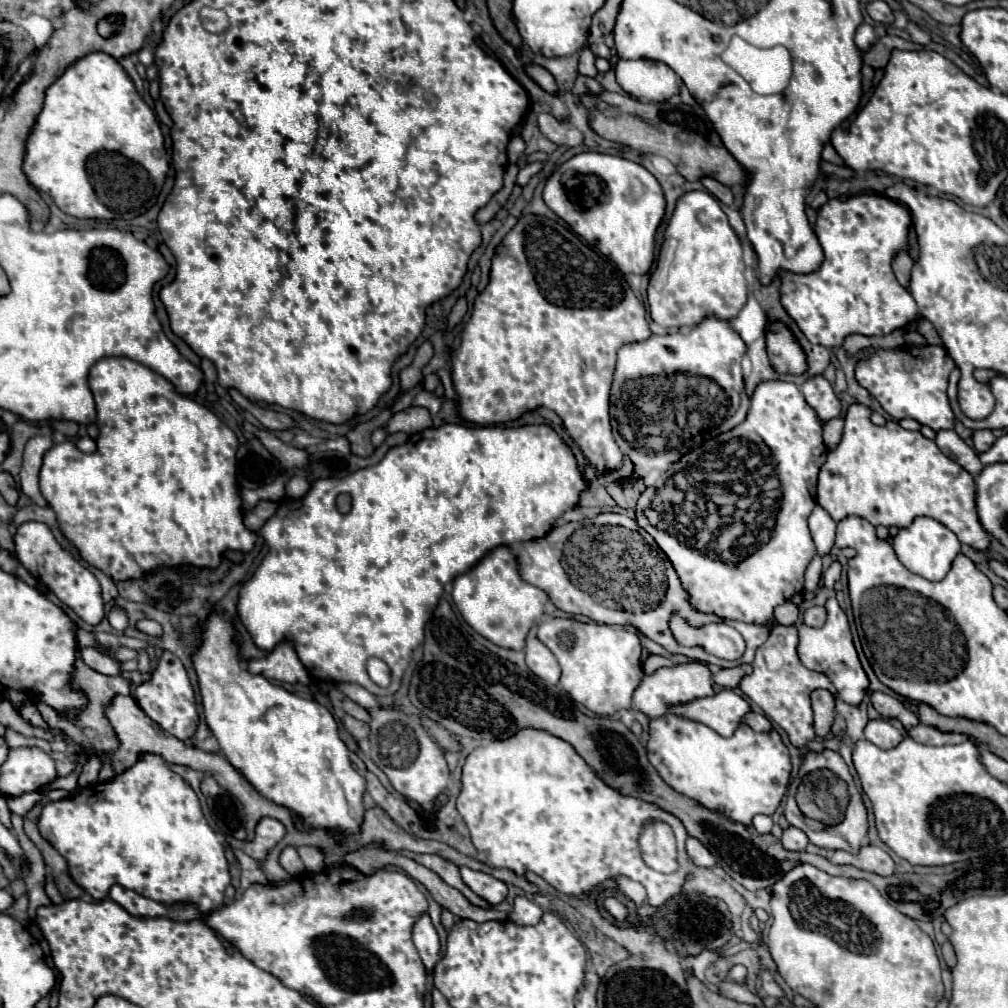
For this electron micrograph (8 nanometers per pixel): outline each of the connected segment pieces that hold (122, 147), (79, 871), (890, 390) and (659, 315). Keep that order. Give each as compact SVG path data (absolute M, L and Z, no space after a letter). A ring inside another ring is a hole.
M92 52L80 58L48 88L44 108L28 136L24 156L24 174L30 184L46 192L62 212L98 220L132 220L150 210L164 186L168 168L170 162L156 114L140 98L118 60L104 52Z
M142 756L128 772L116 776L116 780L112 780L108 784L94 784L90 788L80 790L76 796L62 798L58 802L48 802L44 806L44 810L42 810L42 814L40 814L38 828L40 828L40 834L68 860L70 872L74 876L74 882L80 884L96 900L106 898L112 884L120 884L120 886L124 886L128 890L138 892L144 898L150 898L150 900L156 900L156 902L168 904L168 906L170 904L194 904L200 912L212 912L212 910L216 910L218 906L224 904L224 890L228 886L228 860L224 856L226 836L220 836L218 832L214 832L208 826L208 822L204 820L204 814L202 814L200 802L196 798L196 792L188 786L188 782L184 782L184 778L180 778L178 774L174 774L168 768L168 764L164 764L164 760L160 760L160 756Z
M904 344L900 348L876 348L872 354L856 362L854 376L894 420L912 418L922 426L940 432L954 428L954 412L946 394L948 376L954 368L956 364L944 346Z
M686 192L678 198L664 230L656 270L648 284L650 318L664 328L696 326L708 316L734 318L748 298L742 244L728 224L718 200L708 192Z

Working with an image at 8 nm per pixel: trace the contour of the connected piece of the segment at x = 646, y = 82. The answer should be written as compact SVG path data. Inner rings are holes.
M620 60L614 66L616 82L640 102L662 102L680 92L678 76L656 60Z

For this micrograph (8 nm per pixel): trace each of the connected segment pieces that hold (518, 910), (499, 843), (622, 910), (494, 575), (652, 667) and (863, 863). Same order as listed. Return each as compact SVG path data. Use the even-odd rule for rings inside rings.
M516 896L514 898L514 910L510 912L508 920L512 920L518 926L534 926L540 922L542 918L542 908L536 906L532 900L524 898L524 896Z
M522 730L508 740L490 740L474 748L462 766L462 792L456 800L456 806L470 830L476 850L486 856L490 866L510 868L516 874L530 870L542 876L556 890L570 896L584 896L602 880L624 874L646 888L648 904L660 906L668 896L680 892L692 866L684 850L688 834L680 820L676 820L676 816L660 812L660 808L652 808L652 804L644 804L642 800L620 796L616 790L604 784L588 768L588 764L584 764L584 760L576 756L576 752L572 752L570 744L564 744L564 740L556 740L542 730ZM650 820L666 822L674 830L680 870L662 874L644 864L638 848L638 838L642 834L642 826Z
M610 896L610 898L604 898L602 900L602 906L604 906L604 910L616 920L616 922L624 922L626 918L628 918L628 908L626 908L626 904L622 904L618 898L614 898L614 896Z
M498 546L492 550L476 568L470 568L468 572L456 576L454 590L452 590L454 604L462 618L486 640L494 642L496 646L510 648L510 650L522 650L526 628L530 628L542 614L544 604L550 600L548 594L528 582L522 580L518 562L508 546Z
M650 654L646 660L644 660L644 672L646 674L654 674L658 668L662 668L662 666L674 666L674 662L672 660L668 660L668 658L662 658L662 656L654 656L654 654Z
M862 846L858 850L858 854L836 850L832 856L832 864L850 864L858 870L868 870L868 872L874 872L880 876L892 876L894 874L892 858L878 846Z

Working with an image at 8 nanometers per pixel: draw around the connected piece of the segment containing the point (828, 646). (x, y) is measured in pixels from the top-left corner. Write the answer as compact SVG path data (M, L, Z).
M828 598L826 602L826 612L828 620L822 628L800 628L800 660L804 660L806 668L812 668L816 672L824 672L832 678L832 684L838 692L838 696L846 704L860 704L862 698L866 696L868 690L868 676L862 670L862 664L858 660L858 654L852 644L852 634L850 634L850 624L840 608L836 598Z

